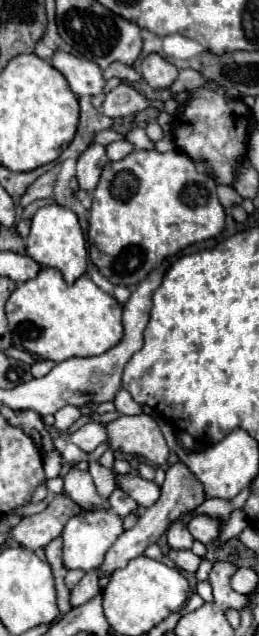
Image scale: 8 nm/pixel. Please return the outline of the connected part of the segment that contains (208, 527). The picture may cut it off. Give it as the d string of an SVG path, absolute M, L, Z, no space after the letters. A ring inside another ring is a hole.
M202 514L202 516L192 518L192 522L188 524L188 530L194 536L194 540L202 544L210 544L214 538L220 536L220 522Z

